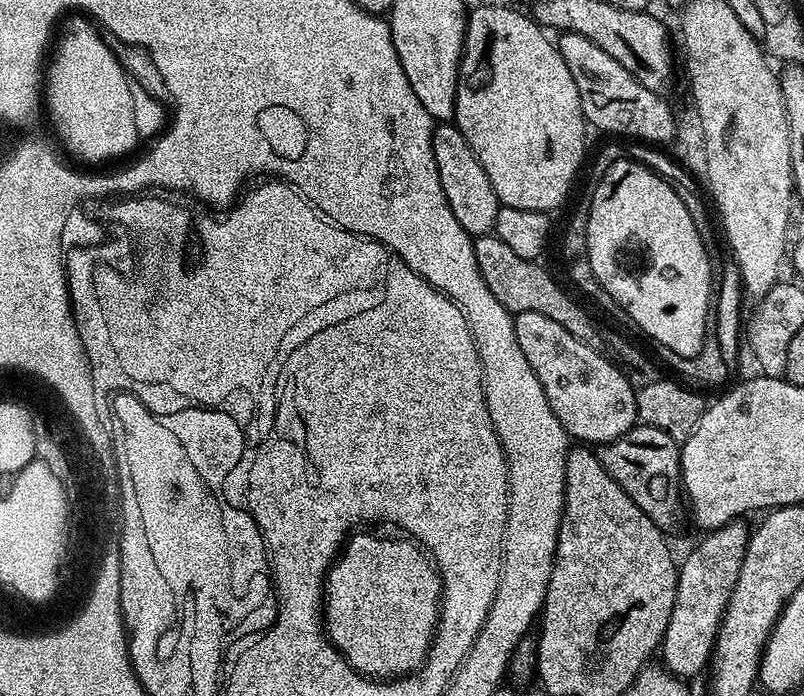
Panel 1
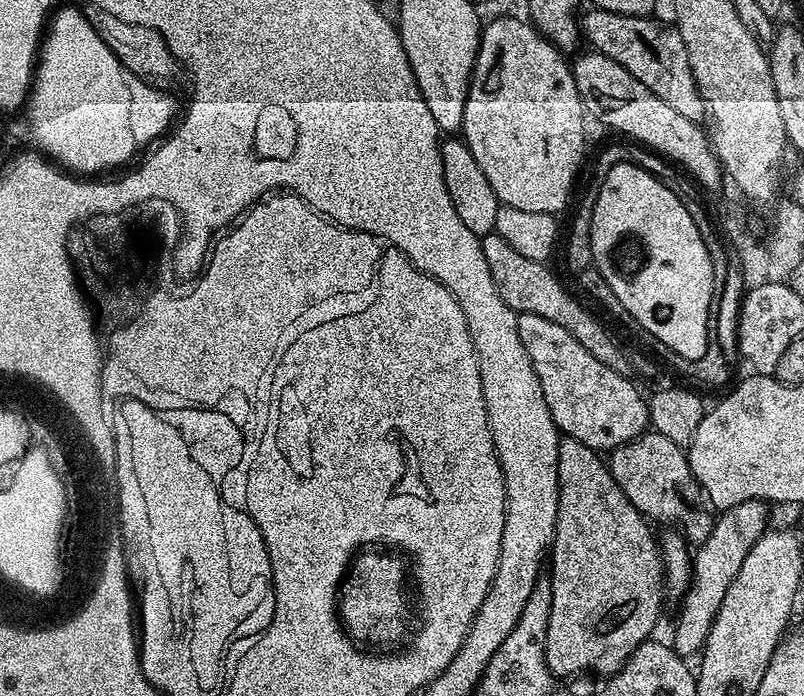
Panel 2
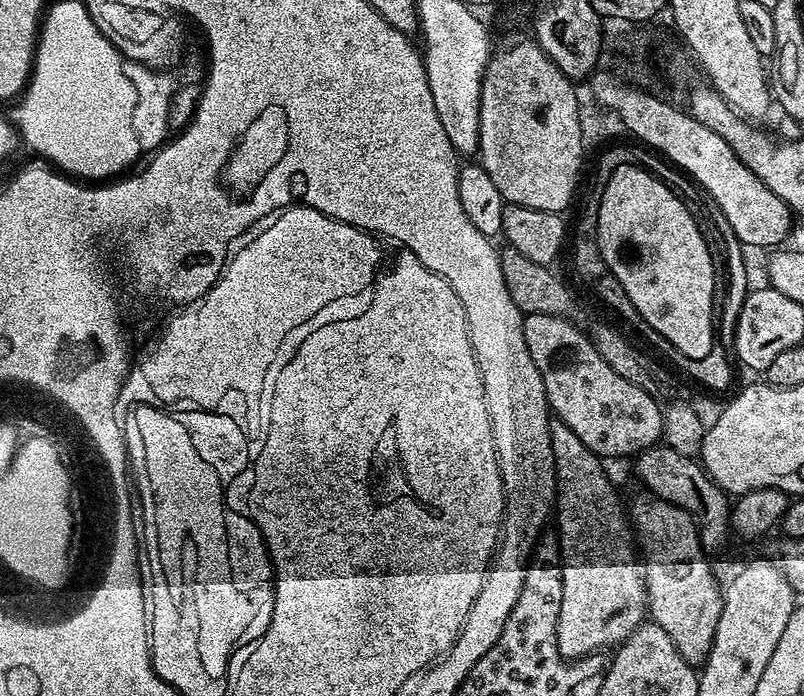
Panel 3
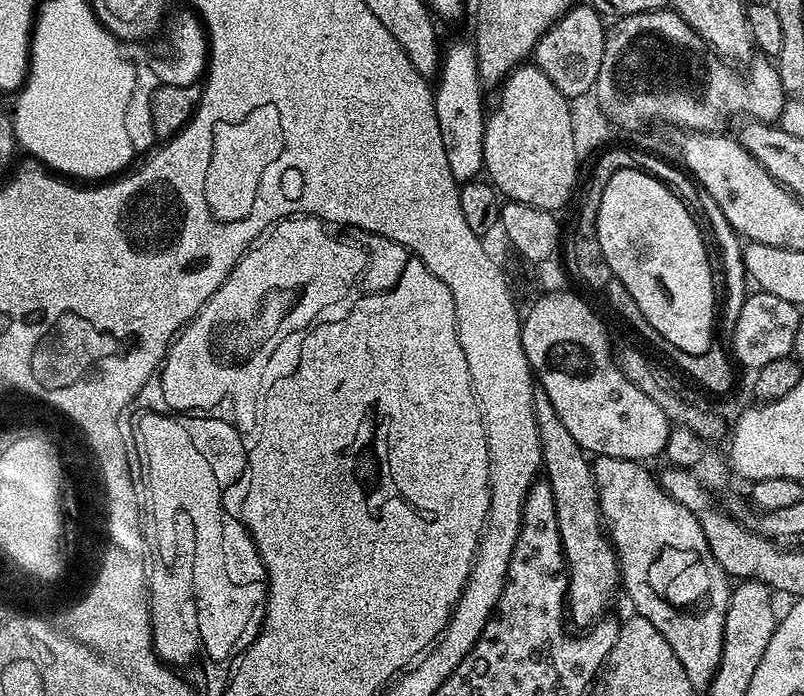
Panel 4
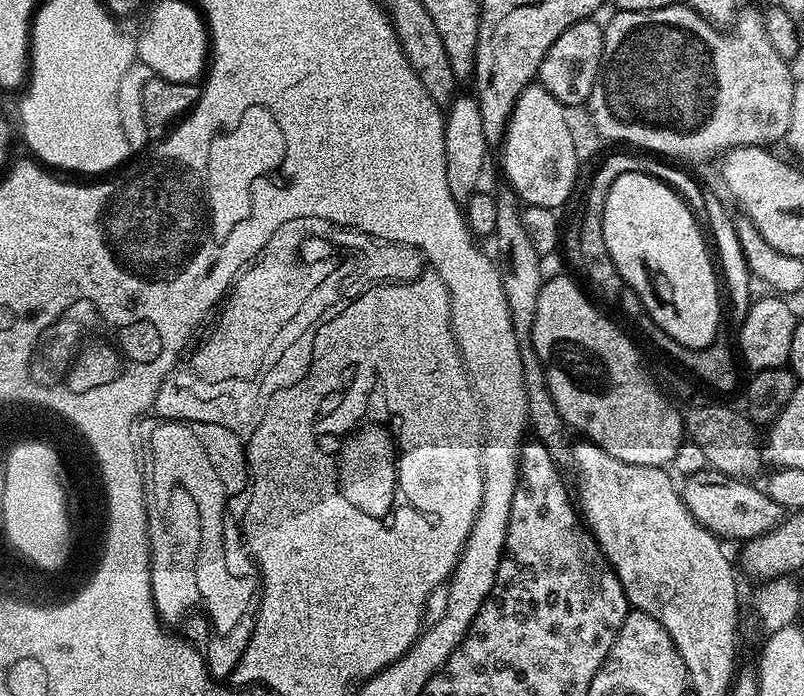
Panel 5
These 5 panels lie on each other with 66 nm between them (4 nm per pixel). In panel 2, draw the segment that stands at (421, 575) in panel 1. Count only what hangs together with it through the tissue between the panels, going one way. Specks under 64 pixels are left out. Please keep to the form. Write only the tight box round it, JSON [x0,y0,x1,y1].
[338,550,409,646]

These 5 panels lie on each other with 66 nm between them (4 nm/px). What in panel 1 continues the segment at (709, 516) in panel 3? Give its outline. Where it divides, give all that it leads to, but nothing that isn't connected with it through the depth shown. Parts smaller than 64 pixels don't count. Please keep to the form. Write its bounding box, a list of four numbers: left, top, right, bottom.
[598,422,686,534]

